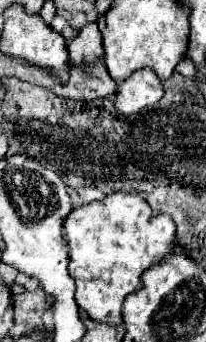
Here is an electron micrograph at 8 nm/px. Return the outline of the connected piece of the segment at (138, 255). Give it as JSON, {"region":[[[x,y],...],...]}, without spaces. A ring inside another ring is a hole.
{"region":[[[115,193],[107,195],[101,201],[93,201],[89,205],[75,207],[67,219],[63,221],[63,239],[69,245],[69,275],[75,281],[75,301],[77,305],[95,321],[117,325],[121,321],[121,305],[123,299],[139,289],[141,273],[151,267],[151,263],[161,261],[175,245],[175,223],[169,215],[159,213],[153,215],[149,203],[139,195]]]}

